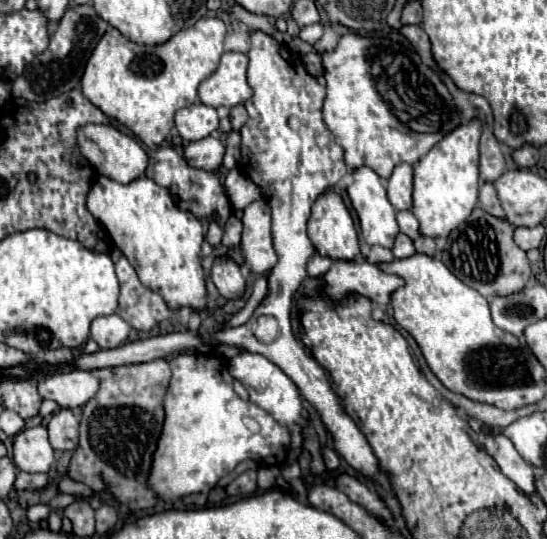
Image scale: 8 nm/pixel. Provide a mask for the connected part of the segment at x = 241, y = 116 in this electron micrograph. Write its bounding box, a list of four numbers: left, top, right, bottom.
[229,105,247,131]

